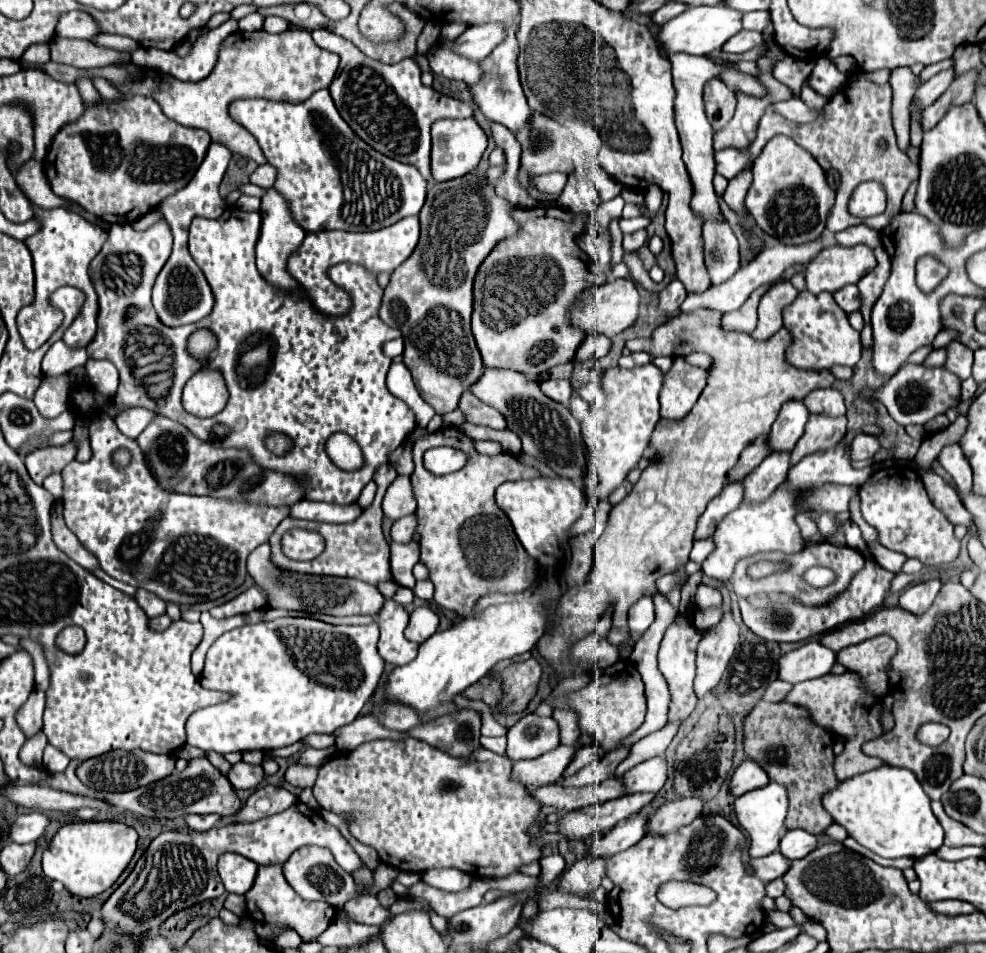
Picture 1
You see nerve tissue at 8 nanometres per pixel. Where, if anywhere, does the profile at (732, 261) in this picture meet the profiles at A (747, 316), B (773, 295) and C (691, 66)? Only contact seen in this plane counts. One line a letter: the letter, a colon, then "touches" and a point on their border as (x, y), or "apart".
A: apart
B: apart
C: touches (712, 216)

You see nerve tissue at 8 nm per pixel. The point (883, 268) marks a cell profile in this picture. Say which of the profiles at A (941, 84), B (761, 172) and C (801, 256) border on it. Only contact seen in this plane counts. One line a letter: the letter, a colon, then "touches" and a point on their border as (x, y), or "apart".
A: apart
B: apart
C: apart

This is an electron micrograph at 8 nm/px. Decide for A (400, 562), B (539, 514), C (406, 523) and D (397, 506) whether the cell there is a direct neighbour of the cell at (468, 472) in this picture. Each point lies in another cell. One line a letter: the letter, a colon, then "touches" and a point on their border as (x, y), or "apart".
A: touches (419, 550)
B: touches (510, 520)
C: touches (417, 522)
D: touches (413, 493)

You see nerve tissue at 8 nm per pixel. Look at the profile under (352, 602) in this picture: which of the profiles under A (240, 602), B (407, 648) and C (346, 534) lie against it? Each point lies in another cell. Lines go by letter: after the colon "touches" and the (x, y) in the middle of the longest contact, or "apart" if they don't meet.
A: touches (263, 592)
B: touches (380, 608)
C: touches (315, 573)

